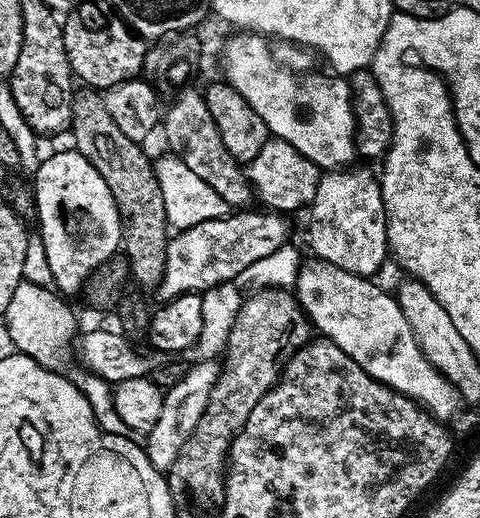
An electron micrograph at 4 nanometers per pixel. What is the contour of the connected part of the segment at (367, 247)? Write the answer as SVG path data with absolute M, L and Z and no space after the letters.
M359 167L336 168L320 175L317 194L309 205L311 248L318 259L371 278L389 256L387 219L379 176Z

